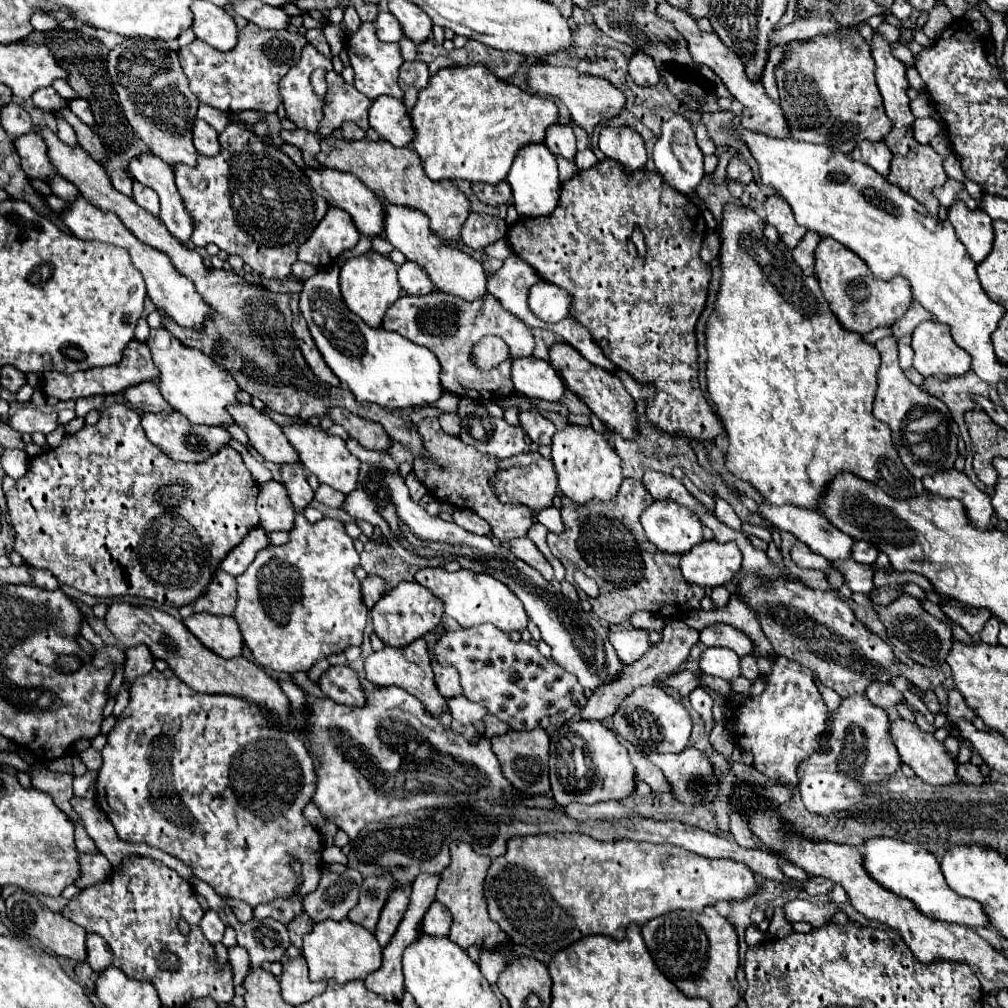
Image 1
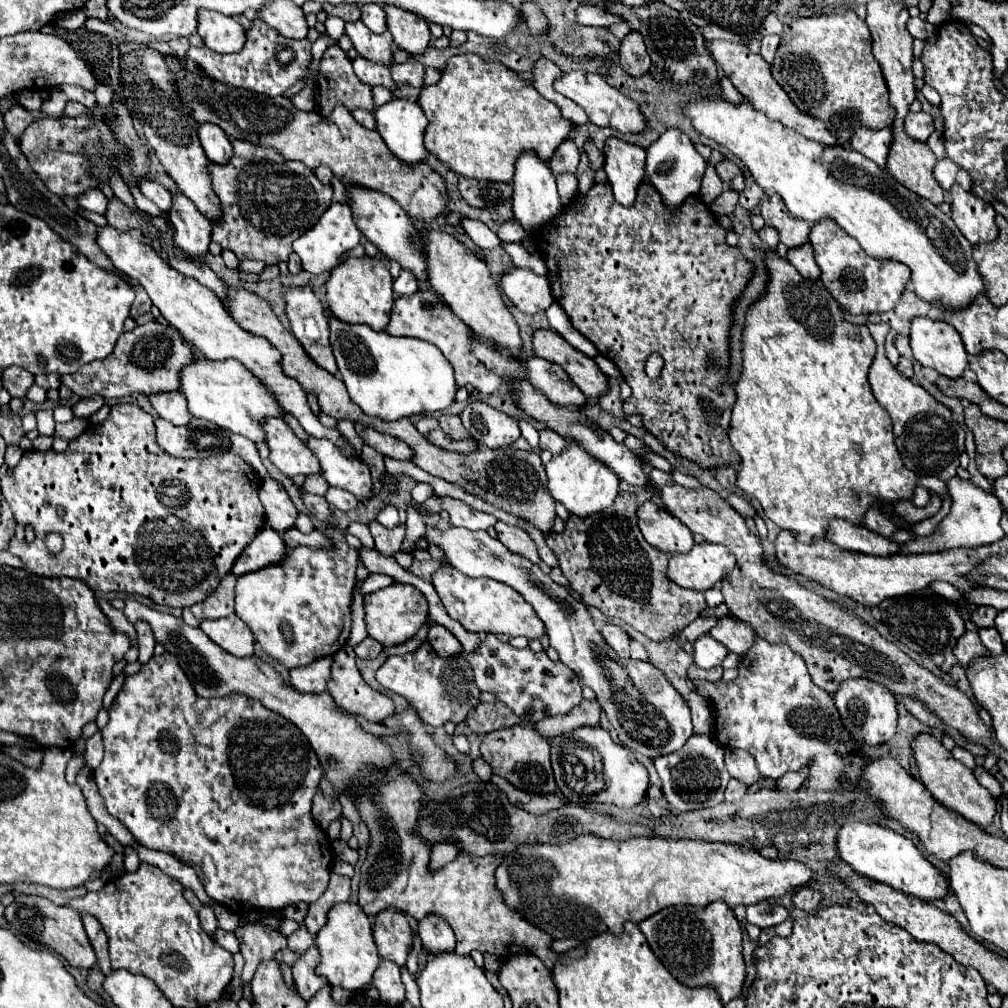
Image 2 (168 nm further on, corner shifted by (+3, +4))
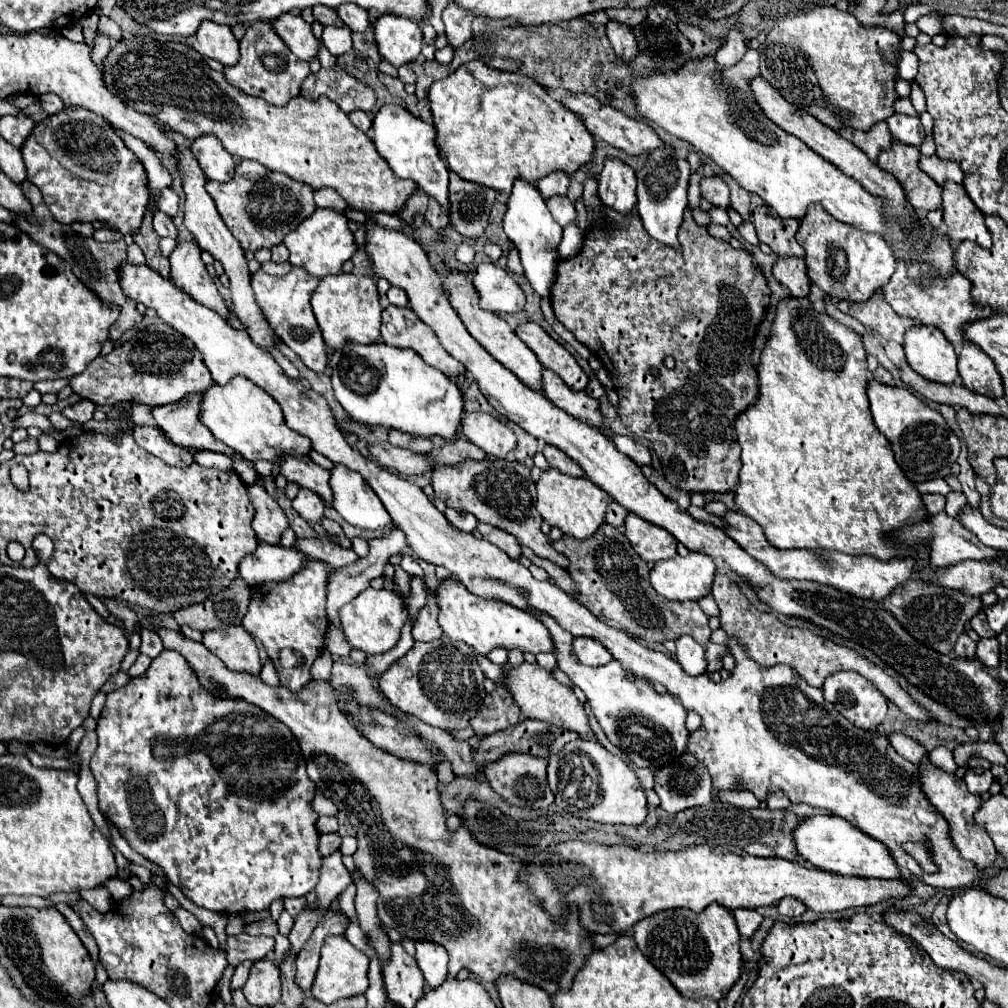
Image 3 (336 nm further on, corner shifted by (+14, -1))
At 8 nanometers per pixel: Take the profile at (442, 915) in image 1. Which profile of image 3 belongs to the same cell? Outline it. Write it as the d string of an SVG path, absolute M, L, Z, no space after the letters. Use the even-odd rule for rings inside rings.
M416 942L416 960L430 988L438 988L448 978L448 952L434 942Z

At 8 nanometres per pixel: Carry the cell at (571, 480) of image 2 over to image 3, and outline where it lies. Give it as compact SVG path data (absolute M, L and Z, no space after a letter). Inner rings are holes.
M550 468L538 480L536 490L538 490L536 508L538 508L540 516L550 526L560 528L562 534L566 534L570 538L586 540L604 522L604 512L606 512L606 502L604 500L608 498L608 494L604 490L600 490L600 486L590 482L588 478L572 478L572 476L560 474L560 470L556 472L554 468Z

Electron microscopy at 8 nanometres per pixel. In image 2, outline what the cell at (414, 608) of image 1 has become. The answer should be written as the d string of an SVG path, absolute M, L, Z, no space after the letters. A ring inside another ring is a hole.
M391 583L389 587L369 593L365 597L365 623L369 637L377 639L385 647L409 641L427 623L427 619L427 599L409 583Z

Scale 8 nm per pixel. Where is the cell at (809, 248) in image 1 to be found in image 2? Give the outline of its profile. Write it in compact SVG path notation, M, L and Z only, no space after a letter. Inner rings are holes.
M809 243L801 247L793 247L787 253L787 261L805 277L805 279L817 279L819 277L819 267L815 265L813 259L813 247Z

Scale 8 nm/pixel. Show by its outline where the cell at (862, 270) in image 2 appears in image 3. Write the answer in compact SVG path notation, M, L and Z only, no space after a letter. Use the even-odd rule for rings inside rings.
M812 204L796 234L798 244L806 250L806 268L810 280L826 294L838 300L864 302L876 290L880 290L896 268L896 258L888 242L880 234L866 234L832 218L820 204Z

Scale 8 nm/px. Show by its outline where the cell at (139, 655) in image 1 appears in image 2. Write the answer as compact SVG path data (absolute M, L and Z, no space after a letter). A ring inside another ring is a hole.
M135 625L135 631L137 631L137 649L139 649L139 663L145 665L151 657L153 657L153 647L155 647L155 639L153 639L153 633L151 633L151 627L149 625Z

